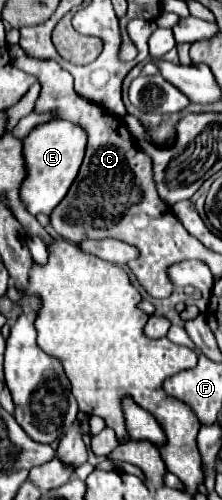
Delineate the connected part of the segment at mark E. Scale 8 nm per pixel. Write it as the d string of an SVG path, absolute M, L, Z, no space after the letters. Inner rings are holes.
M47 121L37 125L27 137L21 139L21 143L27 171L19 189L21 203L31 215L51 213L53 207L65 197L79 171L79 165L85 155L87 137L83 129L79 129L79 125L73 125L69 121Z

